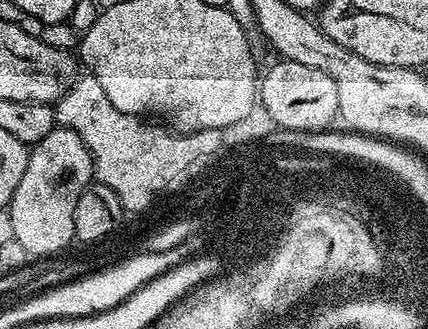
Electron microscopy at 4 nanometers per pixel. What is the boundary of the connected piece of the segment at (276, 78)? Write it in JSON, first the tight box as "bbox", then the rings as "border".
{"bbox":[258,60,338,132],"border":[[[283,60],[263,71],[258,82],[258,102],[264,110],[281,126],[281,131],[306,130],[309,132],[324,132],[333,121],[337,121],[338,84],[326,72],[318,68],[310,68],[306,64],[294,64]]]}

